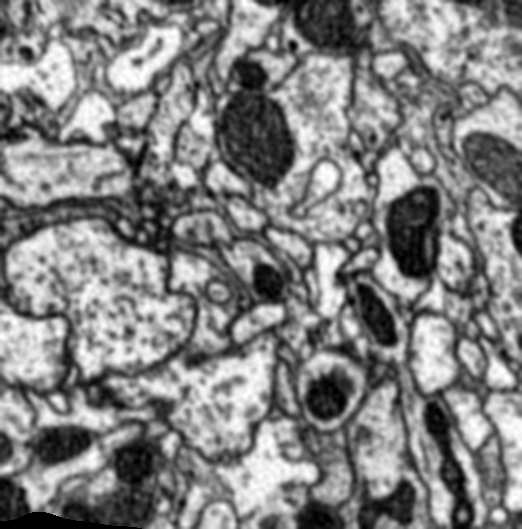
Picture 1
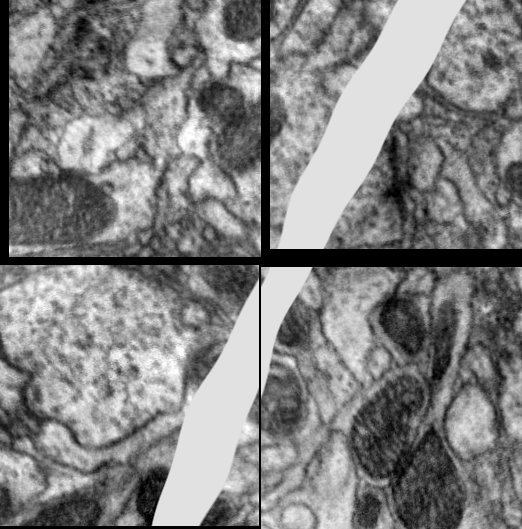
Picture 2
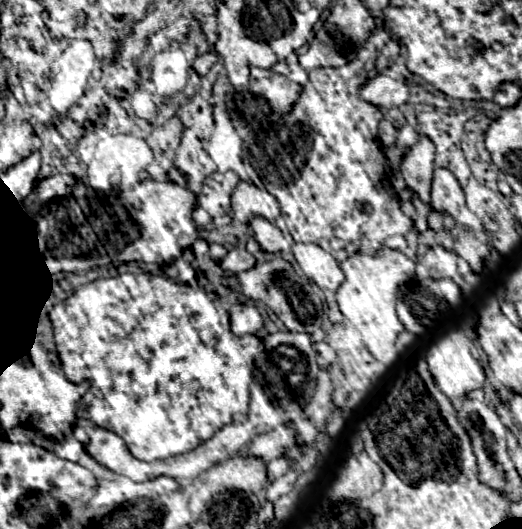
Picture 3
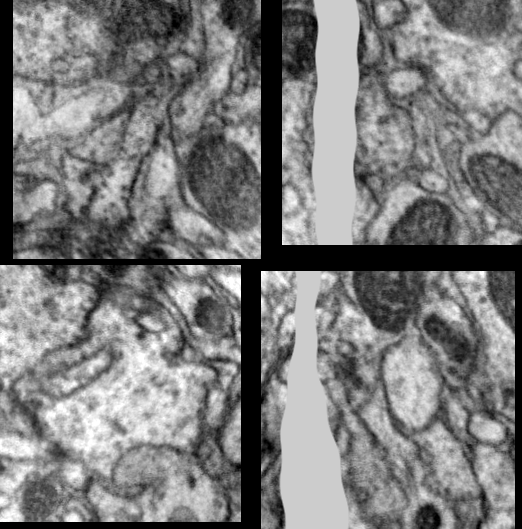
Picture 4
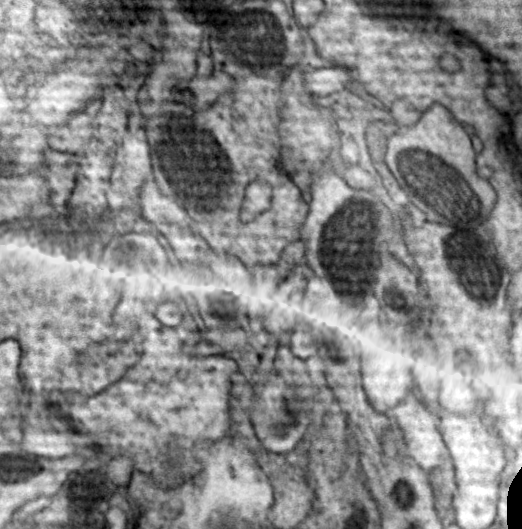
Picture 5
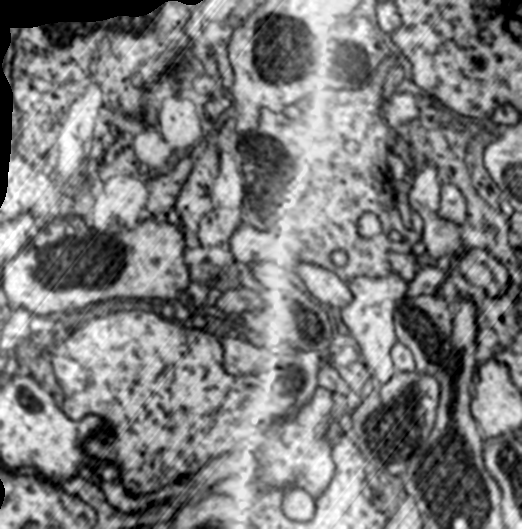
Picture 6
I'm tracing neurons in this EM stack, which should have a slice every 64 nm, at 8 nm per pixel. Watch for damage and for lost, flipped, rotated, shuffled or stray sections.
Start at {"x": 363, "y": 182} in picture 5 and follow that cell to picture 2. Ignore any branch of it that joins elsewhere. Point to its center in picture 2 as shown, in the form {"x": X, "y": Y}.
{"x": 442, "y": 205}

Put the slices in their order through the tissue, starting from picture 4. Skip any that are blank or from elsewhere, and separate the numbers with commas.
4, 5, 1, 6, 3, 2

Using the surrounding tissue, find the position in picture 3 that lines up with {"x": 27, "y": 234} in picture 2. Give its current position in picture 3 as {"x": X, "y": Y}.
{"x": 55, "y": 251}

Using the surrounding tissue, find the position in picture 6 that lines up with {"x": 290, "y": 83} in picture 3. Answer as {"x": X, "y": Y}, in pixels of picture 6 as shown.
{"x": 301, "y": 125}

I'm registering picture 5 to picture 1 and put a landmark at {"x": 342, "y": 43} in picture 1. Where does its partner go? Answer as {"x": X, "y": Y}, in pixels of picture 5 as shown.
{"x": 272, "y": 61}

